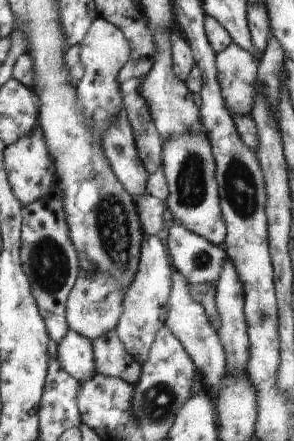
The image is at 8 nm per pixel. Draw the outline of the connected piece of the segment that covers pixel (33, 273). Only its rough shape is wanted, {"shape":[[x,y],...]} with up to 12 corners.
{"shape":[[58,180],[21,214],[21,266],[48,335],[69,332],[80,257]]}

